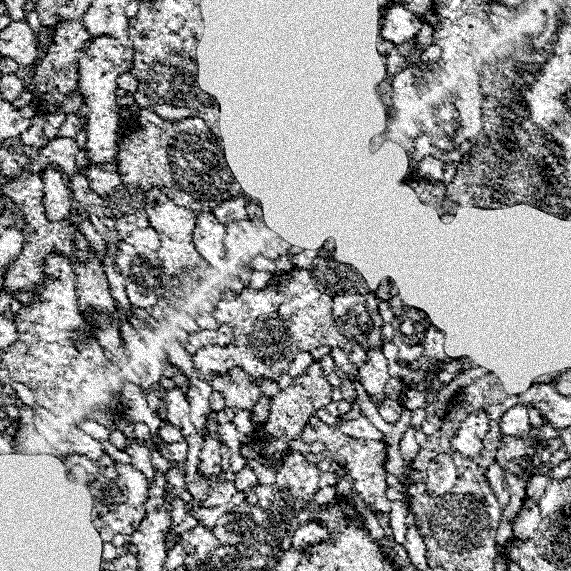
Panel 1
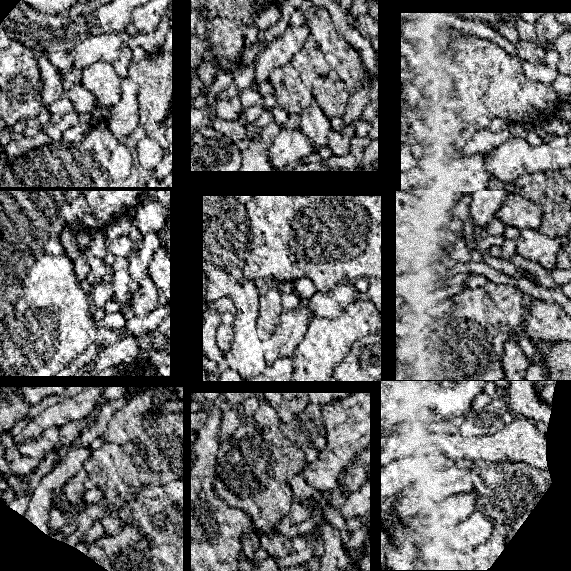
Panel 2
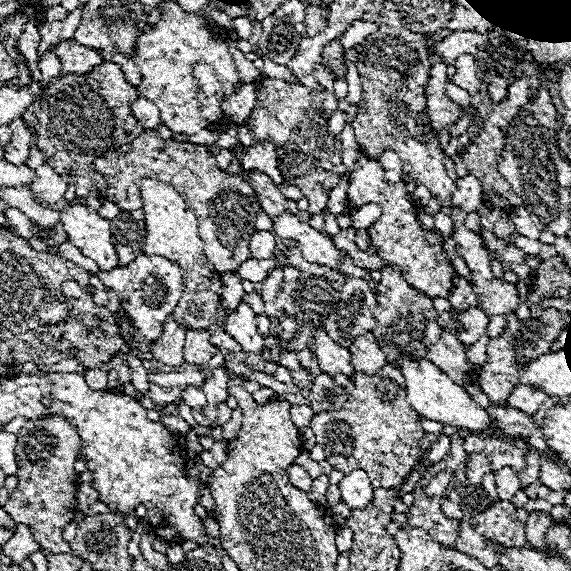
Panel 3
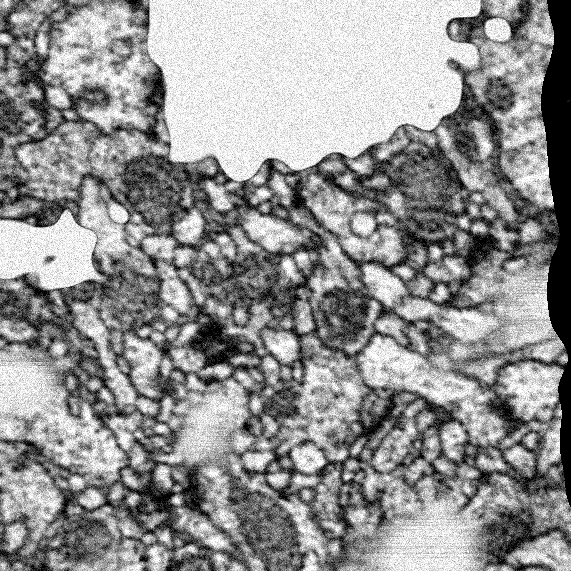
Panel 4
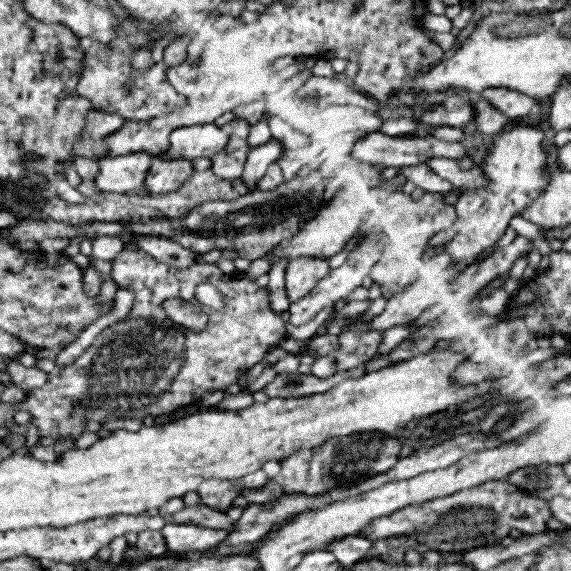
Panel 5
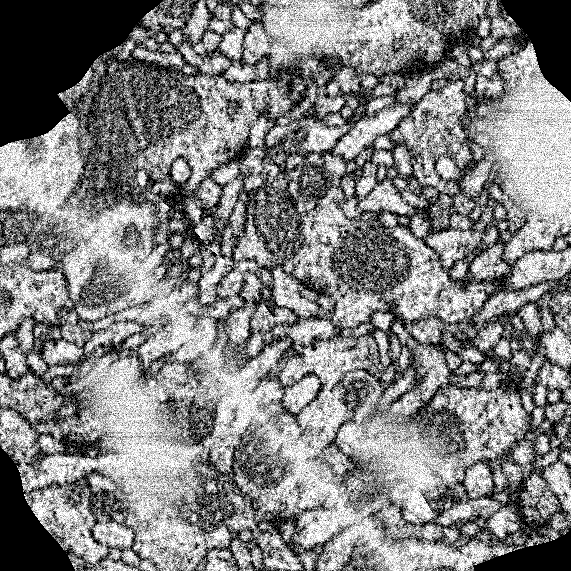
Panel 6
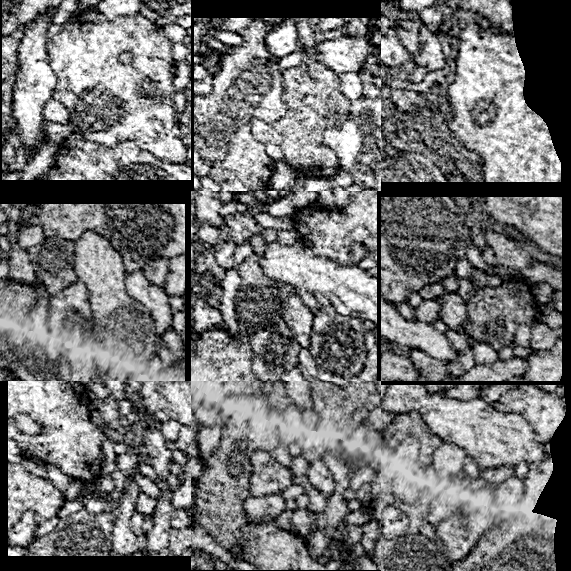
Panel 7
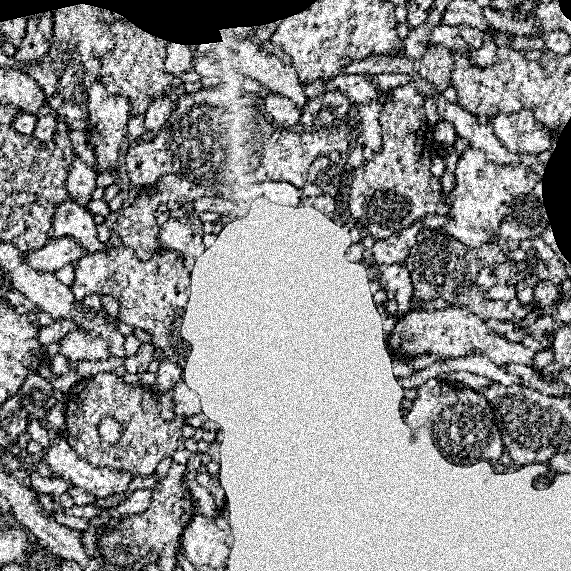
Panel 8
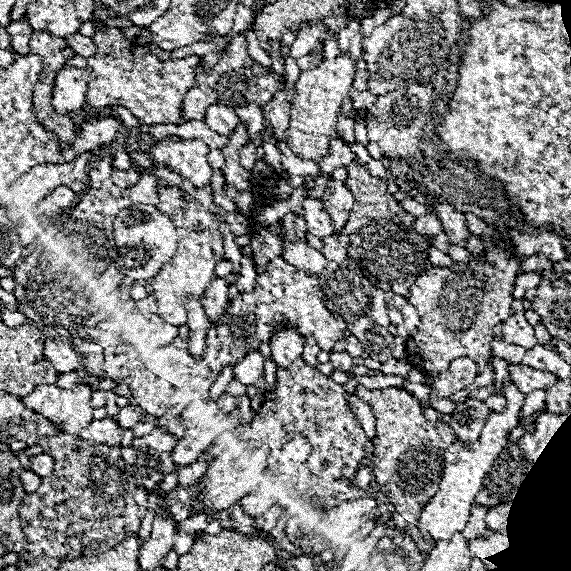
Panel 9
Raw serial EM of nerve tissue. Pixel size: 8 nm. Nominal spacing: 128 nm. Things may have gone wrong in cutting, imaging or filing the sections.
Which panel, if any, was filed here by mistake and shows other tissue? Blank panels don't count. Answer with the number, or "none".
5

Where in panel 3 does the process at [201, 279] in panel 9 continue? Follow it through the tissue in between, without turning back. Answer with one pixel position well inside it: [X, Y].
[172, 231]

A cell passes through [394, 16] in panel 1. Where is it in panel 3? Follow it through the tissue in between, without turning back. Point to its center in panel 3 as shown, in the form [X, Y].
[458, 44]

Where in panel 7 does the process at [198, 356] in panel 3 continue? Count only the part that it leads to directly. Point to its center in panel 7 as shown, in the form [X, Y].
[159, 394]

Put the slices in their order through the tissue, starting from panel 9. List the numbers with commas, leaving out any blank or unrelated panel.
9, 8, 2, 6, 1, 7, 4, 3

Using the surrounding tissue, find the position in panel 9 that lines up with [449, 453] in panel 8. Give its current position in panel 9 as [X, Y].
[430, 129]

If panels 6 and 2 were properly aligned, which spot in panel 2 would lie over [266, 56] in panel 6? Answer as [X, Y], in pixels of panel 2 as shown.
[130, 102]

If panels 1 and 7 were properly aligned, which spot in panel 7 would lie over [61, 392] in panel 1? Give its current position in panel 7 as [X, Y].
[30, 424]

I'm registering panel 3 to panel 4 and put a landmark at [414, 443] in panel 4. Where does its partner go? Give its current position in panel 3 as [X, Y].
[465, 481]

